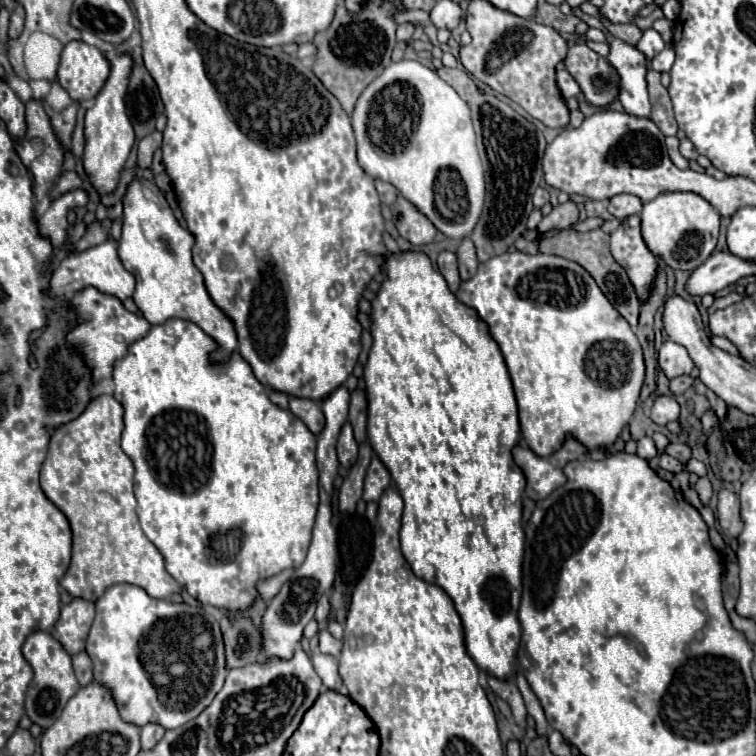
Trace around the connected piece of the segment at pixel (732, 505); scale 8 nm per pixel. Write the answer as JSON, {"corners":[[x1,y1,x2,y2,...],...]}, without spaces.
{"corners":[[722,489,718,493,718,521,720,521,722,533,726,537,738,537,740,535,740,531,742,531,740,503,738,503,738,497,728,489]]}

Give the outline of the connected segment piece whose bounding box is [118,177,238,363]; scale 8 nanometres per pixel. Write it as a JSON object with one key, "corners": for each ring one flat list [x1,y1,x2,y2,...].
{"corners":[[136,177,128,185,124,197,124,227,118,247,122,265,136,279,136,291,132,299,146,321,150,321,150,325,160,325,174,317,198,325,208,337,216,341,216,349,210,353,210,361,226,363,238,347,236,331,232,321,212,303,204,287,204,277,192,261,192,245,194,237,180,227,164,199,164,193,152,181]]}

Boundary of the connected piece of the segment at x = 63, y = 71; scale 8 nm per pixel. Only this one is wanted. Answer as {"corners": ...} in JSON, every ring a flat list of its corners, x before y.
{"corners":[[70,41,60,53,56,79,74,101,82,103,98,95,108,73,110,65,102,51,84,41]]}

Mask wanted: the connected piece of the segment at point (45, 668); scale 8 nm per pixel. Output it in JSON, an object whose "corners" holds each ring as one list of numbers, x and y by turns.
{"corners":[[44,631,32,633,26,639,22,653,34,671,34,679,32,679,32,683,28,687,28,695,26,695,26,715,30,717,32,723,40,725,42,729,48,729,62,715,66,701,70,701,70,697,80,689,80,685,74,677,74,671,72,671,70,655,62,649,62,645,54,637,50,637]]}

